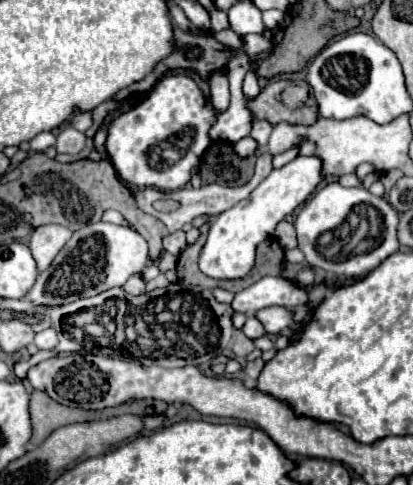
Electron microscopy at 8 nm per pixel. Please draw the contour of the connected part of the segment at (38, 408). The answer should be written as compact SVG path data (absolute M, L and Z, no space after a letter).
M32 392L30 396L30 416L32 416L32 446L40 446L52 430L74 424L74 422L88 422L88 420L98 420L104 416L104 412L94 412L94 410L76 410L68 406L60 406L56 400L48 398L44 392Z

